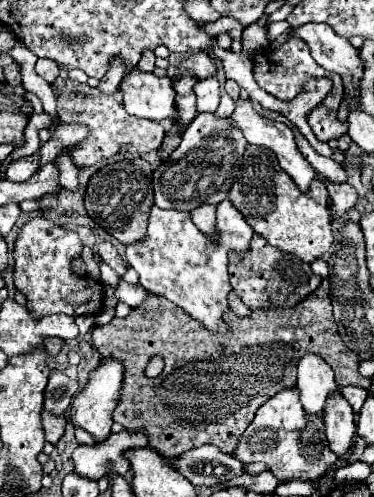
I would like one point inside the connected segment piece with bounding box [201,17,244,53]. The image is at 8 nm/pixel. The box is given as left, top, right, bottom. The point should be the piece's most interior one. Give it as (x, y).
(229, 25)

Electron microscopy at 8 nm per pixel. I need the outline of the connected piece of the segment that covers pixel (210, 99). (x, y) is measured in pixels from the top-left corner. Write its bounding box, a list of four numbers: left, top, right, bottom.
[195,75,219,111]

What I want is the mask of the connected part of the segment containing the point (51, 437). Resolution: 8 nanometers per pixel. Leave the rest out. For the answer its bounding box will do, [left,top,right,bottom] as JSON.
[43,411,65,445]

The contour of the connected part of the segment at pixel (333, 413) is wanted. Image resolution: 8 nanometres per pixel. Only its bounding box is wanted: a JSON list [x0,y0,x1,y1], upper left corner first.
[323,389,355,455]

